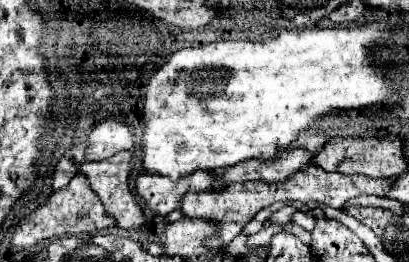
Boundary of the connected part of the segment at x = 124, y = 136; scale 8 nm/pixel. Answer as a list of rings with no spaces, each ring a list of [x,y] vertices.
[[[106,120],[94,128],[88,136],[88,160],[104,160],[118,150],[130,150],[134,146],[132,128],[124,122]]]

